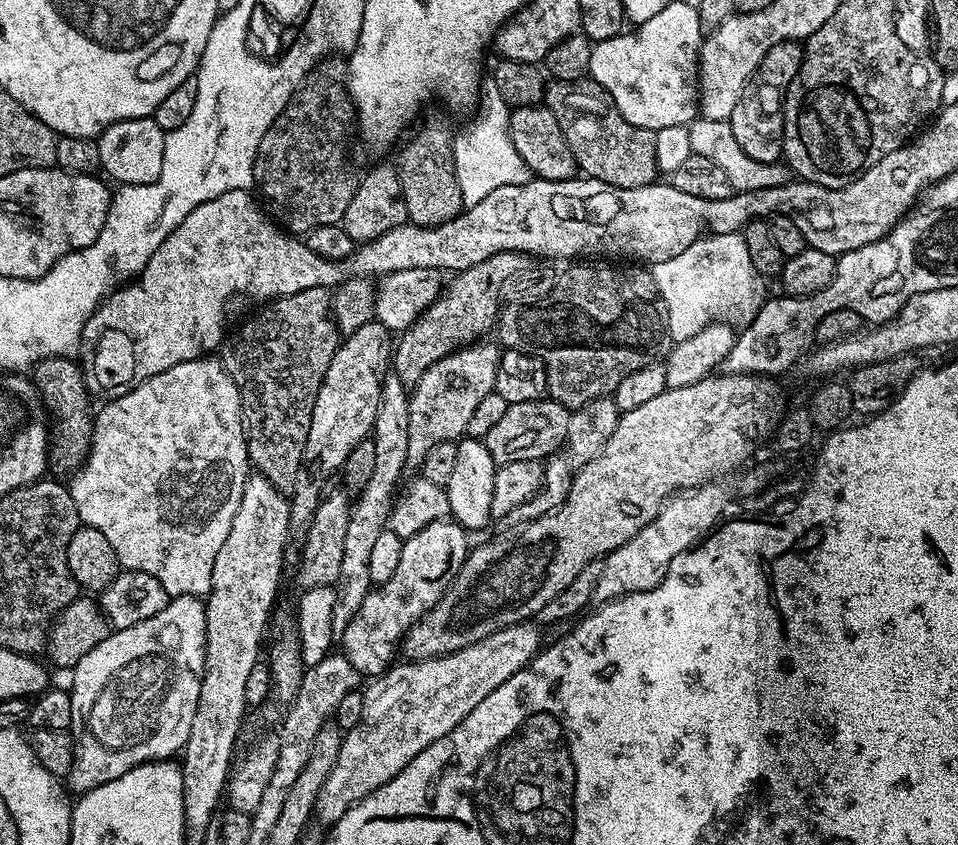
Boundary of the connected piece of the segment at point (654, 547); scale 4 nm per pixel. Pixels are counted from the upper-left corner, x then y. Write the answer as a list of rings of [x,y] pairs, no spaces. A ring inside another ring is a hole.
[[[718,487],[696,488],[673,497],[663,506],[659,515],[618,550],[605,559],[605,567],[591,596],[591,603],[603,606],[621,596],[632,595],[650,589],[660,580],[662,571],[670,561],[692,547],[710,532],[720,521],[722,492]]]

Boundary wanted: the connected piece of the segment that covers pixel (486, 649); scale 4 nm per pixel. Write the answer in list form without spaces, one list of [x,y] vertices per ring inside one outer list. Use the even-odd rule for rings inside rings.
[[[525,622],[502,628],[456,653],[444,656],[438,662],[443,673],[437,680],[410,680],[410,672],[398,672],[393,665],[382,676],[375,677],[363,691],[358,723],[345,731],[333,770],[315,798],[314,817],[321,822],[329,821],[332,825],[338,823],[342,814],[349,812],[359,800],[365,800],[375,788],[381,788],[390,778],[396,777],[426,746],[456,728],[462,718],[470,714],[502,682],[508,681],[514,673],[523,671],[539,648],[535,628]],[[455,669],[461,672],[457,677],[452,673]]]

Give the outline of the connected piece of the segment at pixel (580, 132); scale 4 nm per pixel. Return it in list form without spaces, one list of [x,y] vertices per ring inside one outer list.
[[[549,83],[546,88],[546,107],[552,111],[554,118],[558,118],[558,126],[574,154],[579,171],[593,176],[596,180],[601,180],[599,183],[608,188],[641,188],[647,184],[657,183],[656,133],[651,132],[649,128],[639,128],[626,122],[620,117],[619,112],[606,106],[605,101],[599,95],[596,97],[588,92],[572,91],[576,90],[566,90],[563,83]]]

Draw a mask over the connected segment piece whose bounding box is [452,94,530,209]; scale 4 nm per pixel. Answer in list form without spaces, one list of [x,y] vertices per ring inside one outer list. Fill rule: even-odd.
[[[490,94],[484,108],[486,114],[468,132],[453,139],[452,169],[461,192],[465,209],[475,206],[496,188],[506,185],[525,184],[530,173],[522,162],[521,155],[514,150],[512,136],[508,132],[510,109],[501,96]]]

